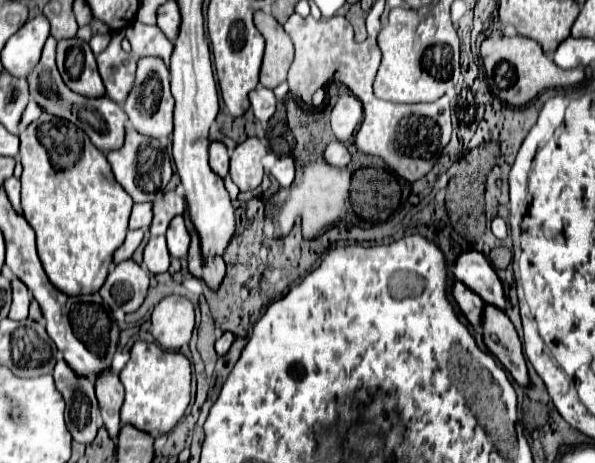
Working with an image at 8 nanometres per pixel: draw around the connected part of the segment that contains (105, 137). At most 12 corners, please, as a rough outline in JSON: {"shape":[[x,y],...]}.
{"shape":[[55,56],[27,76],[49,114],[79,126],[101,152],[123,146],[123,108],[69,90]]}

